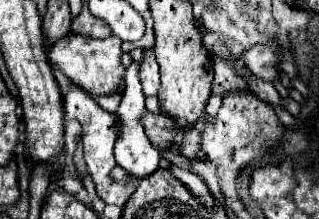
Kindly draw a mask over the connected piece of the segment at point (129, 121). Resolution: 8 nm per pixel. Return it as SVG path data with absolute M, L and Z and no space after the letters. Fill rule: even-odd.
M123 53L121 61L127 68L127 72L125 72L125 94L123 94L121 106L117 110L119 120L121 120L121 132L119 132L119 138L115 142L115 158L117 158L117 164L121 164L125 170L131 170L135 176L145 178L145 176L153 174L159 168L161 154L149 142L149 138L143 130L143 122L141 122L147 108L145 108L145 98L143 98L143 92L141 92L141 82L139 82L139 62L131 64L133 60L130 53ZM130 64L131 66L129 66Z

